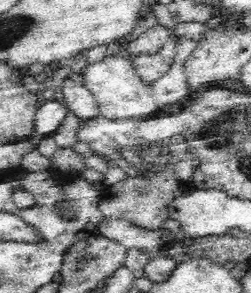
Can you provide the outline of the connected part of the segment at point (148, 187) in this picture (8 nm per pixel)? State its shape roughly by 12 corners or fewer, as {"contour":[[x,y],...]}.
{"contour":[[145,173],[104,187],[100,210],[162,228],[179,194],[170,173]]}

